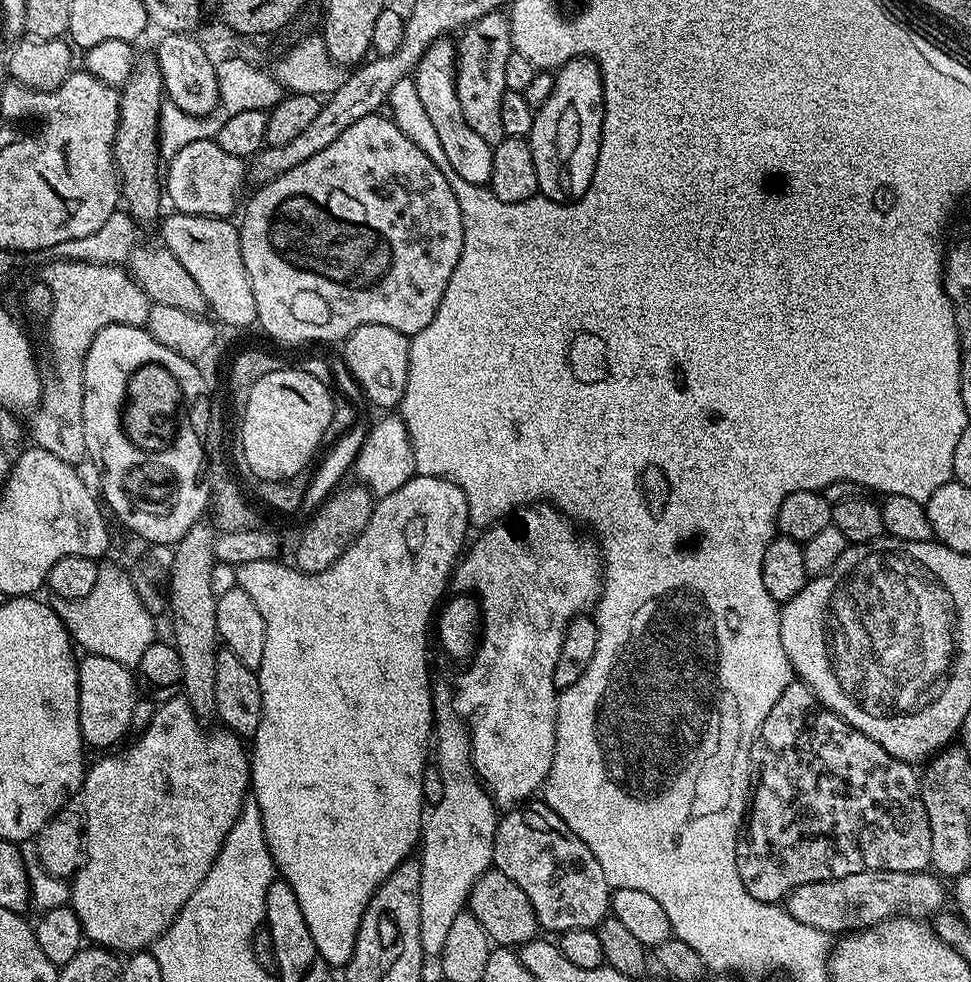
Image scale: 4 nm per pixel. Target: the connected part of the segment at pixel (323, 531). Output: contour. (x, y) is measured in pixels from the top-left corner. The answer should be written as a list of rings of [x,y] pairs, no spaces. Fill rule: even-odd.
[[[344,488],[332,492],[320,505],[312,520],[304,528],[300,536],[300,545],[296,548],[295,567],[302,572],[321,572],[326,570],[339,556],[349,548],[366,530],[366,522],[370,522],[370,514],[374,507],[374,496],[368,488]]]

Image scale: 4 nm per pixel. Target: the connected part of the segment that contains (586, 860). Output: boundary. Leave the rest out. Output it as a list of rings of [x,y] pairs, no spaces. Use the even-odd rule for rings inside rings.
[[[528,802],[505,811],[499,817],[494,834],[494,850],[492,863],[495,871],[506,874],[510,882],[518,882],[522,886],[522,894],[530,898],[530,906],[534,906],[537,925],[548,932],[563,934],[575,928],[597,929],[604,917],[610,912],[610,889],[606,882],[606,874],[602,874],[602,866],[598,866],[598,858],[590,854],[586,842],[562,822],[562,818],[554,810],[550,810],[543,802]]]

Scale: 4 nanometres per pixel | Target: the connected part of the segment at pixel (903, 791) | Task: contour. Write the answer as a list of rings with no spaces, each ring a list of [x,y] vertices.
[[[793,682],[782,690],[782,698],[774,702],[770,714],[766,714],[766,722],[756,735],[756,741],[752,743],[752,758],[750,761],[750,799],[746,804],[746,819],[738,833],[736,842],[736,861],[738,862],[738,874],[742,878],[742,886],[754,898],[763,904],[775,905],[776,900],[783,901],[798,886],[806,886],[810,882],[826,882],[846,878],[846,874],[862,874],[866,870],[878,870],[879,872],[923,872],[931,865],[930,854],[930,822],[926,818],[926,806],[920,797],[920,781],[918,772],[913,765],[904,760],[894,758],[878,746],[866,734],[854,730],[838,714],[834,714],[829,708],[822,707],[820,699],[804,684]]]

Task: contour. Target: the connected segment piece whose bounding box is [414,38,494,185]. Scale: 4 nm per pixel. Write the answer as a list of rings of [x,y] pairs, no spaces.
[[[448,38],[435,40],[416,64],[414,79],[418,86],[418,98],[430,117],[430,123],[434,125],[442,150],[450,162],[450,170],[454,170],[454,174],[459,174],[462,182],[487,185],[494,170],[493,145],[488,144],[486,138],[474,134],[474,130],[470,130],[470,122],[466,122],[466,117],[462,115],[462,102],[458,102],[456,89],[458,48],[450,41]]]

